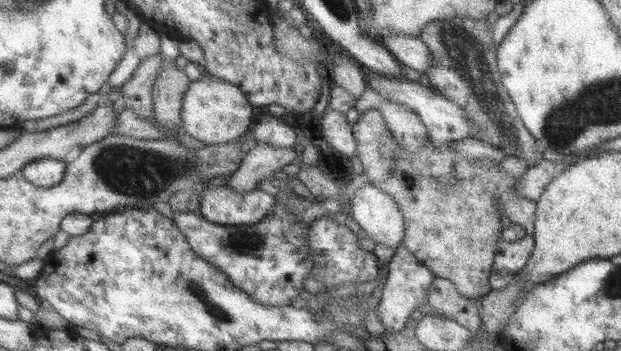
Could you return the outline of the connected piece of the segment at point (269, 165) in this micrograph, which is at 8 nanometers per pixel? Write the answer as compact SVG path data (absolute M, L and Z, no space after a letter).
M258 143L244 159L241 169L226 184L235 187L237 193L259 190L263 179L271 177L275 169L295 163L295 157L297 153L294 149L275 149L268 143Z

